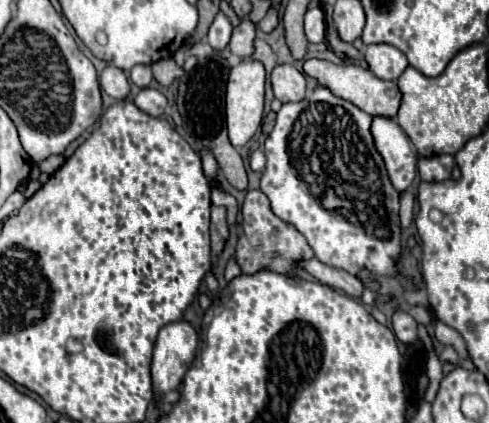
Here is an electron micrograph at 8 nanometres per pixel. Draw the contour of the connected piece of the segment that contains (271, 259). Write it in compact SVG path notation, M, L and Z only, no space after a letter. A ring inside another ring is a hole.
M250 190L246 194L244 206L242 206L242 230L244 234L240 236L238 246L236 246L236 260L244 274L254 274L262 268L290 274L296 260L314 256L306 238L298 230L294 230L294 226L290 226L288 222L282 222L270 210L270 200L260 190Z

